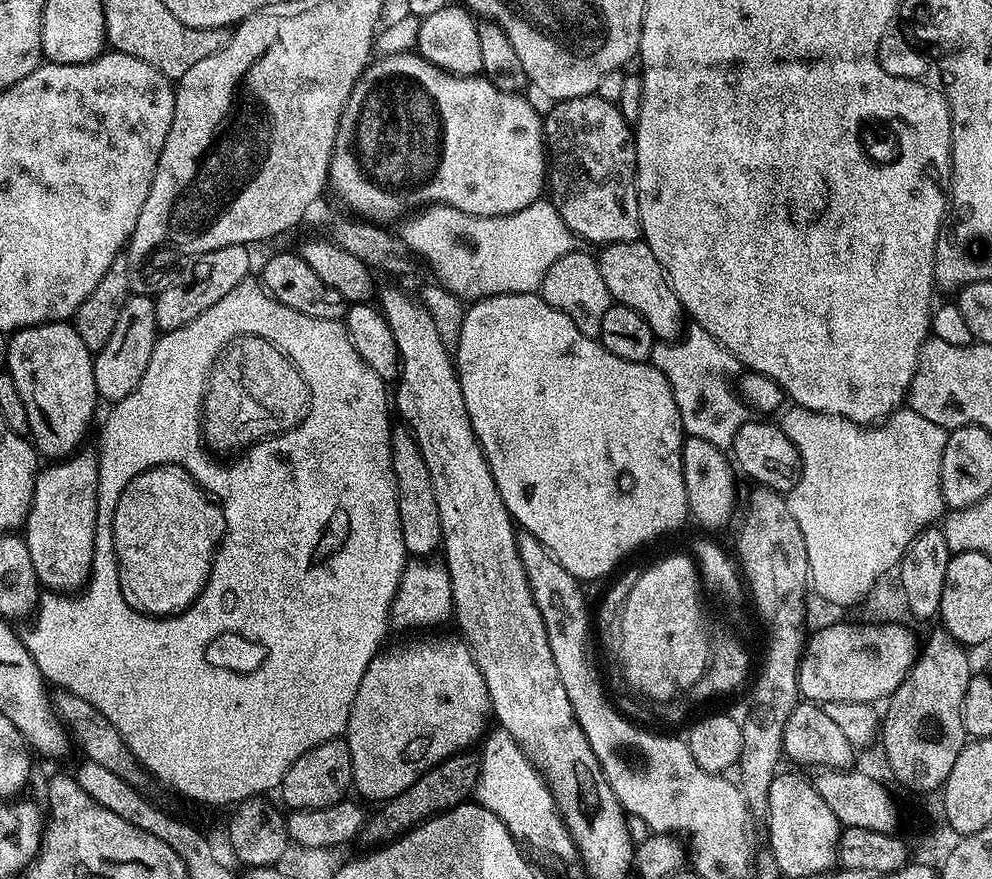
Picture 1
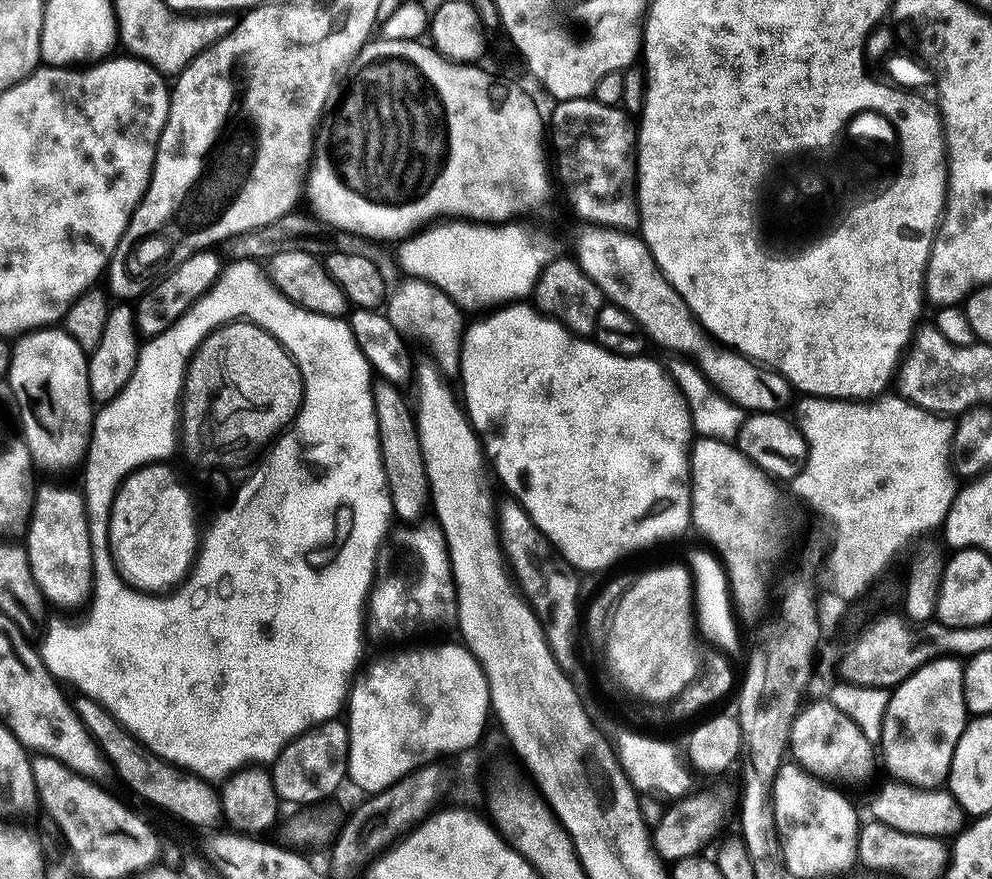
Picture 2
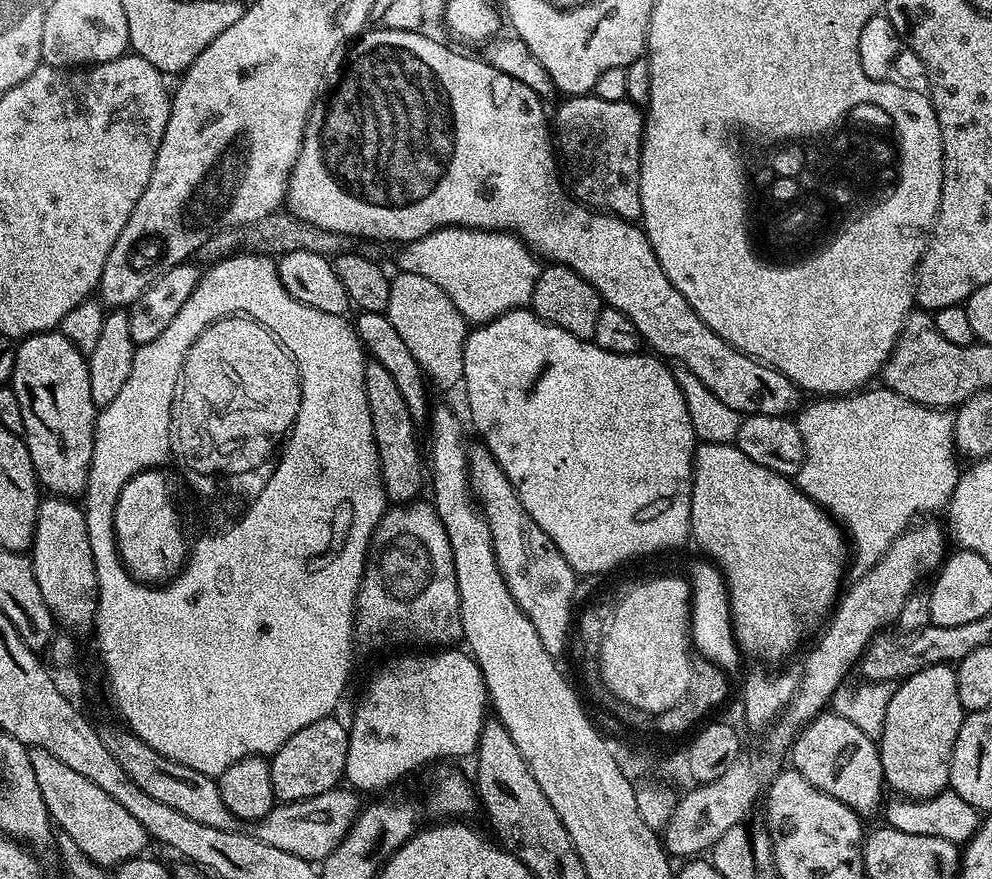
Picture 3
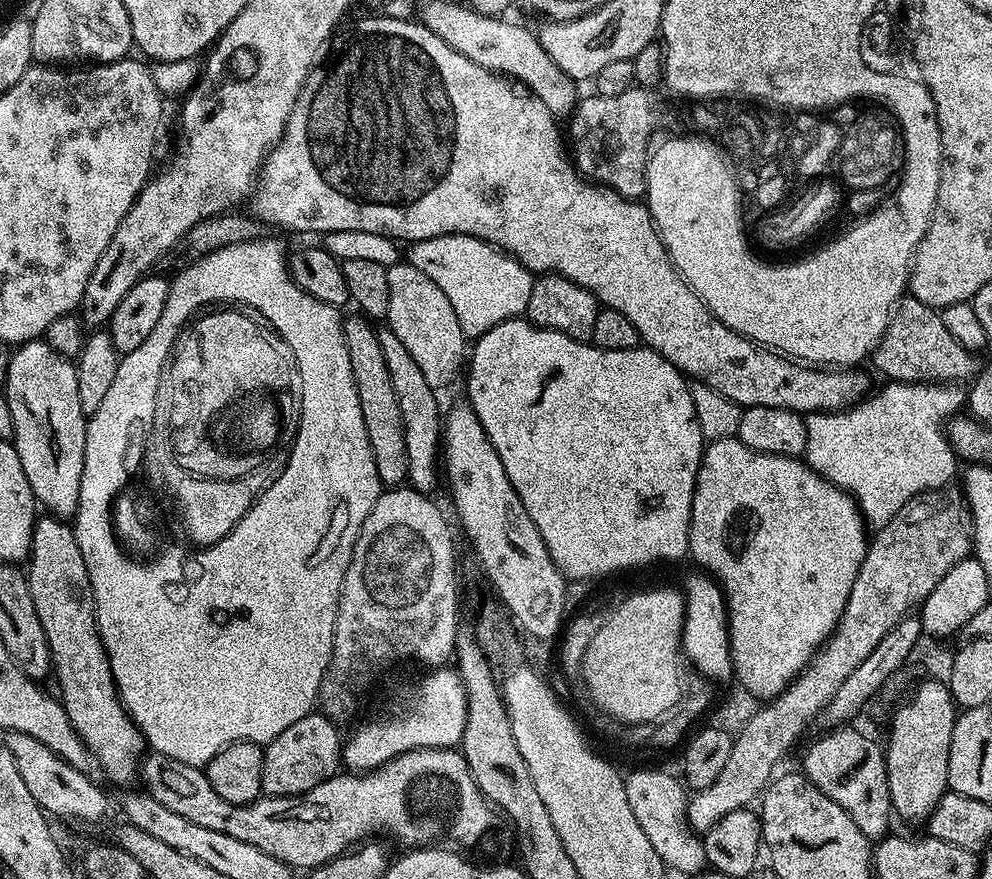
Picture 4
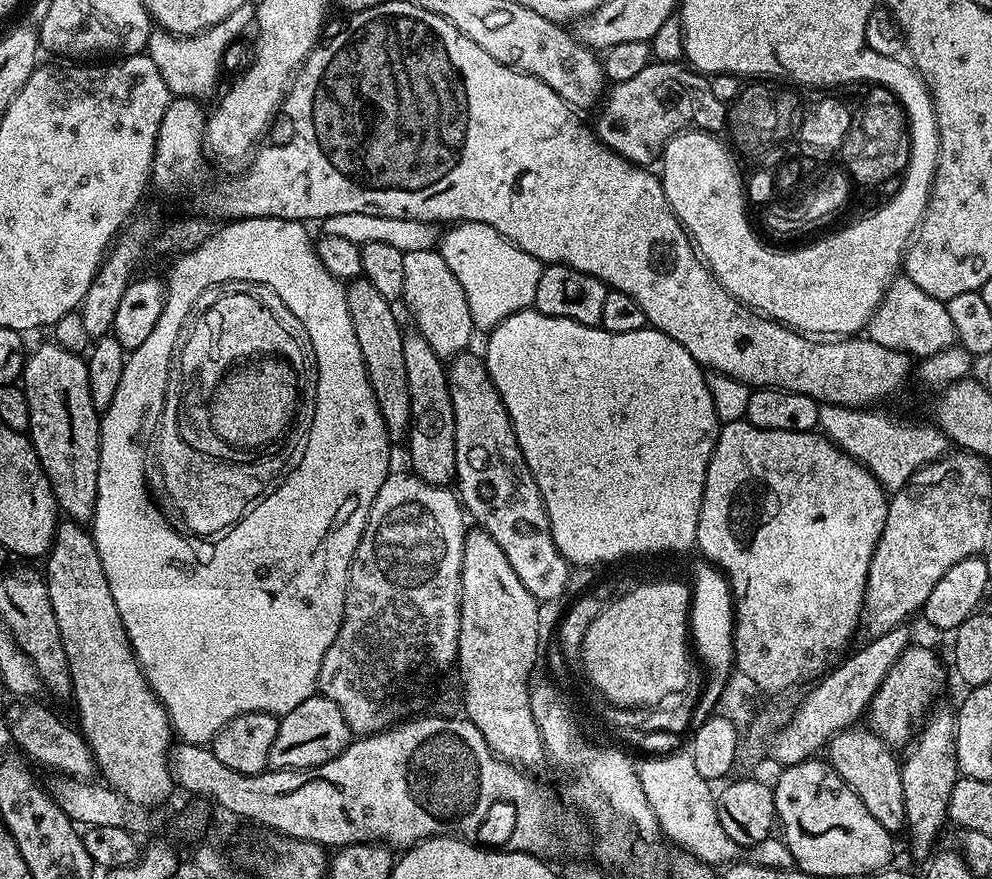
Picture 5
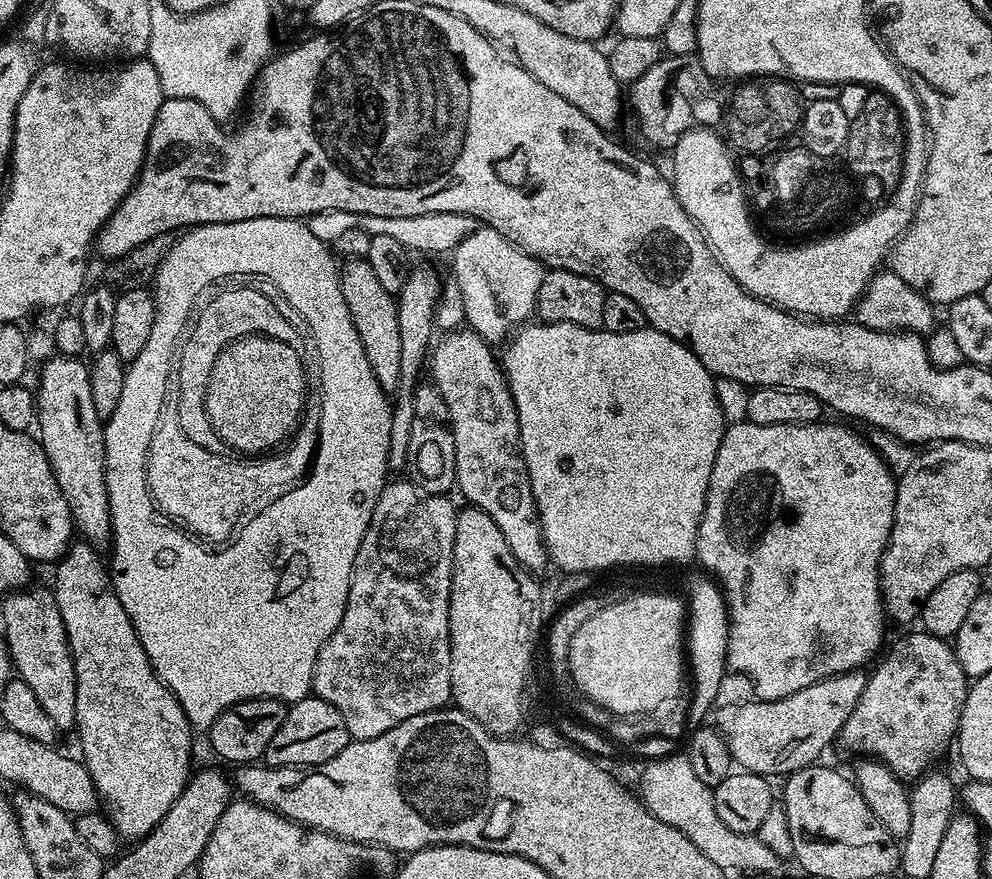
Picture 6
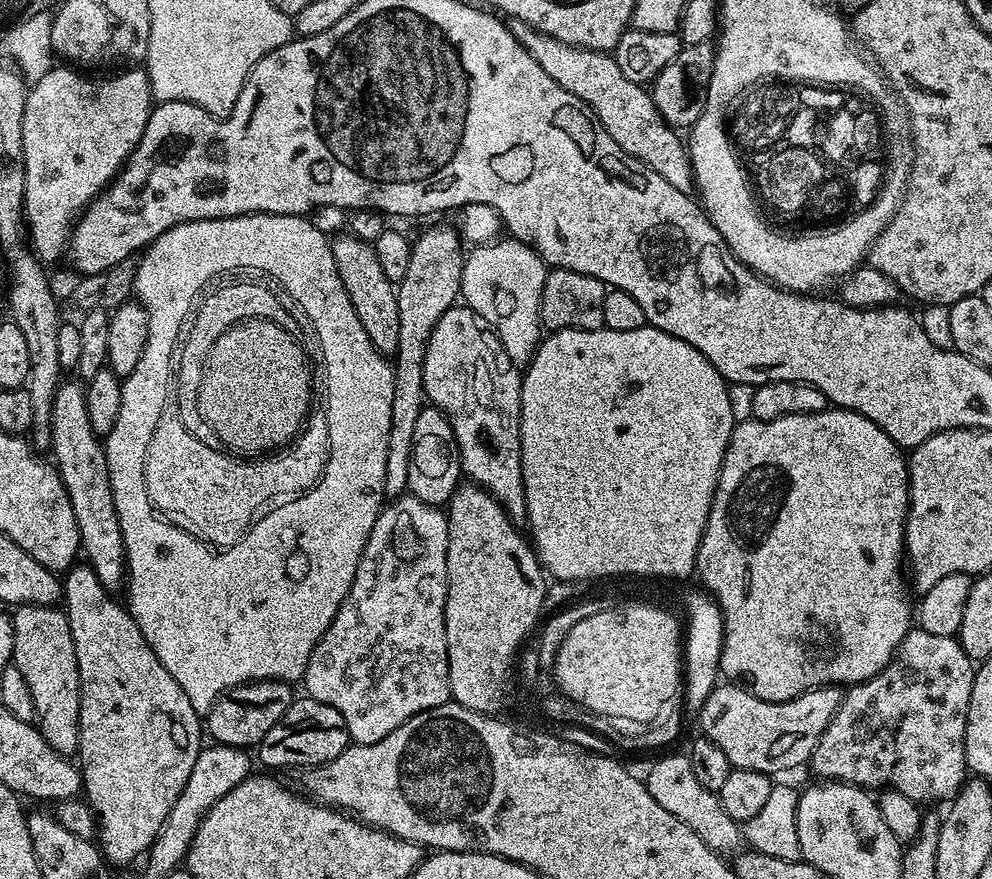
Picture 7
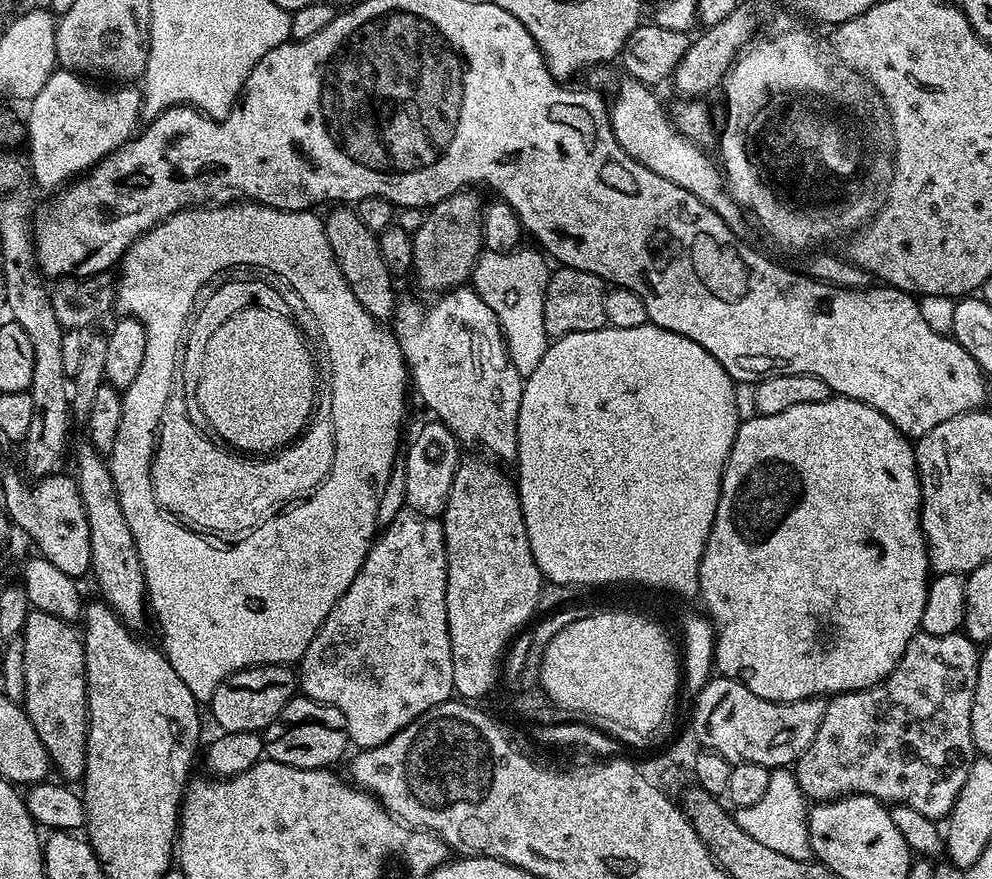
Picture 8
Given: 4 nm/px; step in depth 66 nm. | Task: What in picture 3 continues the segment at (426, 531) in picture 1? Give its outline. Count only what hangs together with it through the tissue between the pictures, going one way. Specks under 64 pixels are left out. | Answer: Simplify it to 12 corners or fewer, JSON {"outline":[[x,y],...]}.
{"outline":[[379,362],[364,370],[389,501],[426,484],[417,421]]}

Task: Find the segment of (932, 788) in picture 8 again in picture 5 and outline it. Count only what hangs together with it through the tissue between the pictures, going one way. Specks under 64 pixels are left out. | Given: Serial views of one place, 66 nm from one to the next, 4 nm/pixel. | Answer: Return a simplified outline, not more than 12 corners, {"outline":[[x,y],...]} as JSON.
{"outline":[[909,646],[890,666],[867,727],[893,750],[948,680],[930,649]]}

